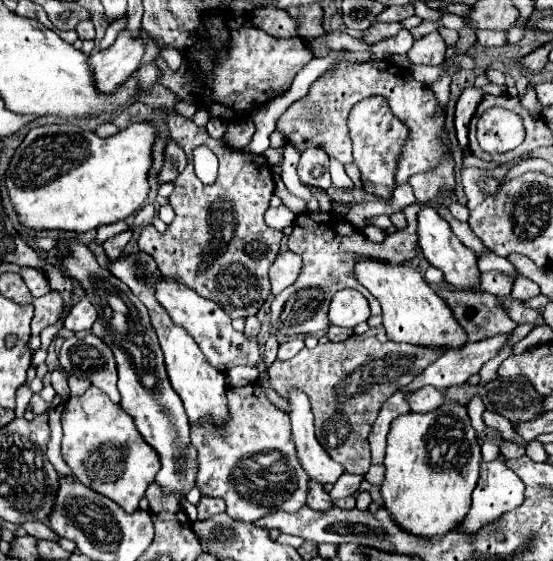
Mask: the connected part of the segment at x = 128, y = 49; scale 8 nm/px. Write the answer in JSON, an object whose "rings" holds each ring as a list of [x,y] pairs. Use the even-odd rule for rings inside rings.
{"rings":[[[121,30],[109,48],[91,54],[91,66],[95,68],[99,88],[105,92],[117,88],[131,72],[135,72],[135,68],[139,68],[143,54],[143,38],[135,38],[129,30]]]}

